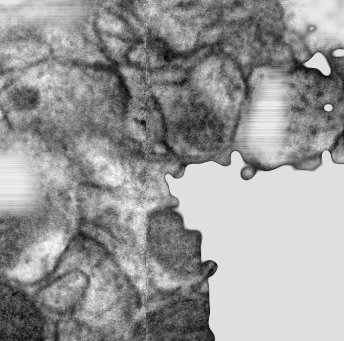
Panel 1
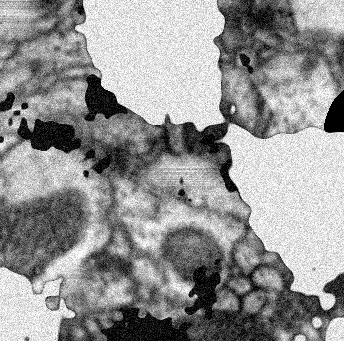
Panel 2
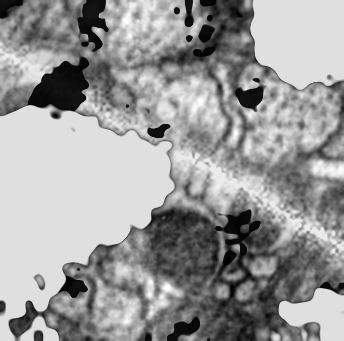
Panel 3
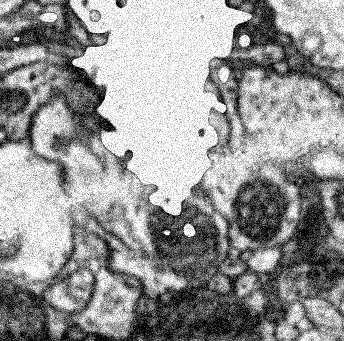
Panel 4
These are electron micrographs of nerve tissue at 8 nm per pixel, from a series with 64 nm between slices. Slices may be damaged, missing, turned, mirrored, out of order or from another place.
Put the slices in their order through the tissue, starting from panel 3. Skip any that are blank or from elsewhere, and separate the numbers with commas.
3, 4, 1, 2

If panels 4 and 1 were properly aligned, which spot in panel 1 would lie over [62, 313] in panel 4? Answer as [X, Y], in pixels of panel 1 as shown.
[54, 315]

